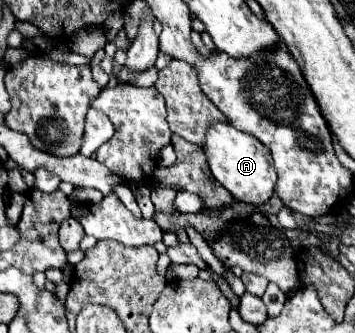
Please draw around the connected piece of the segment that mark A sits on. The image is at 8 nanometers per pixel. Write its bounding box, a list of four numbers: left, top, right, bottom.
[204,123,276,205]

